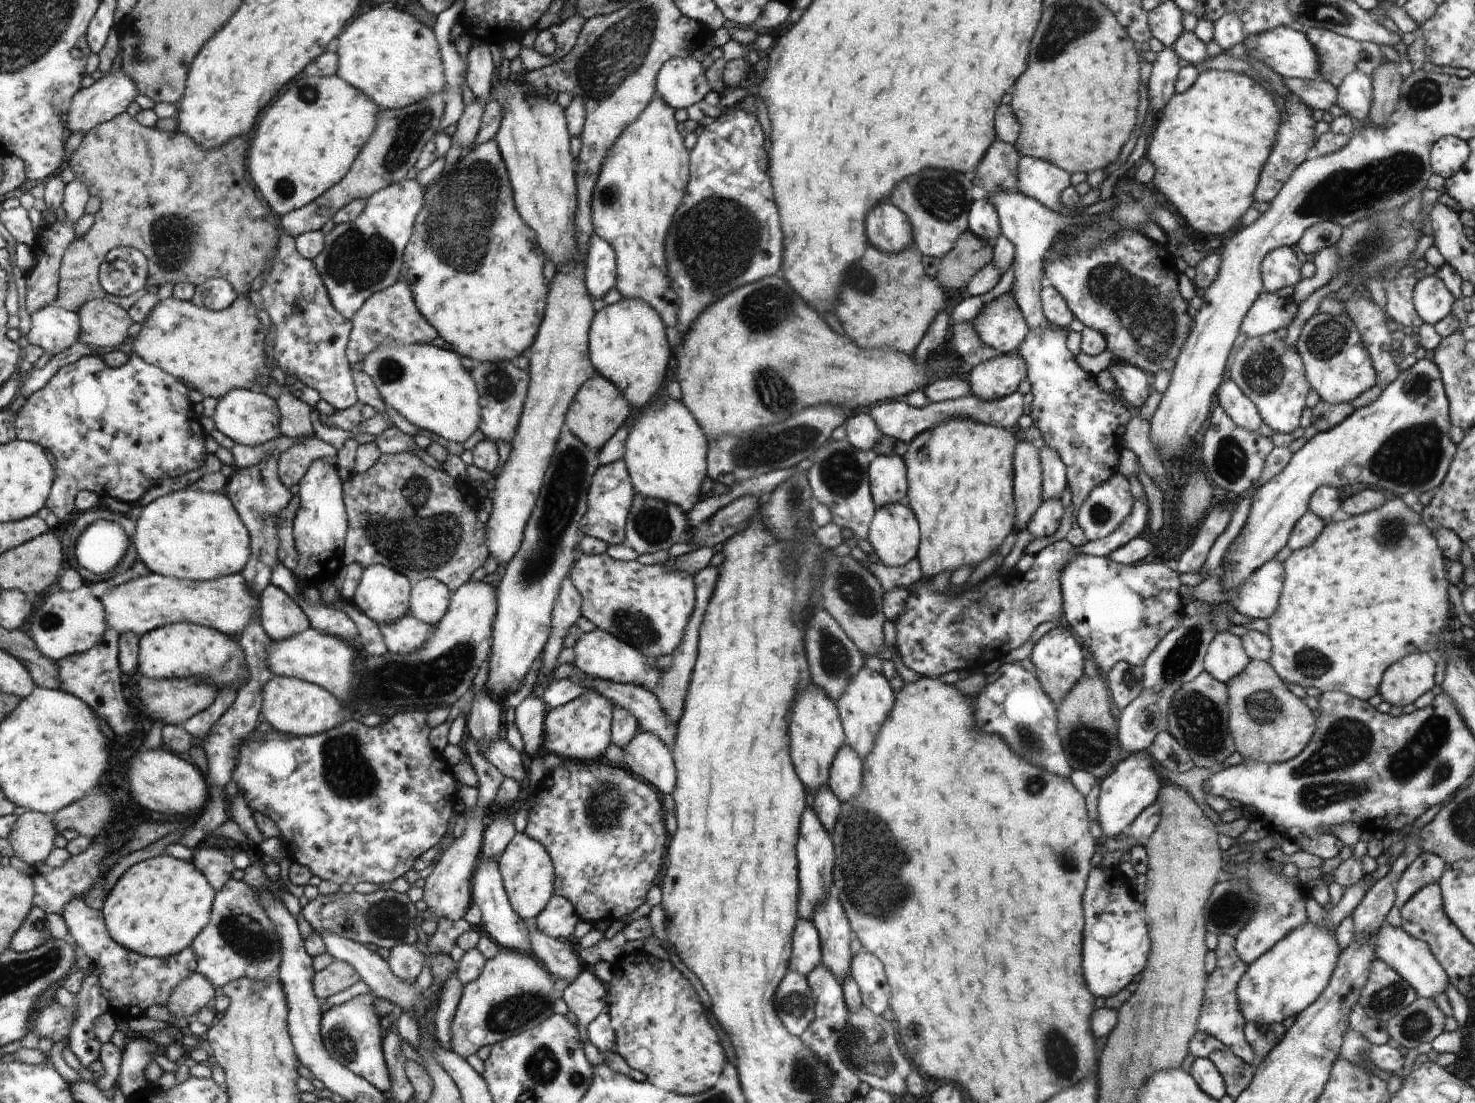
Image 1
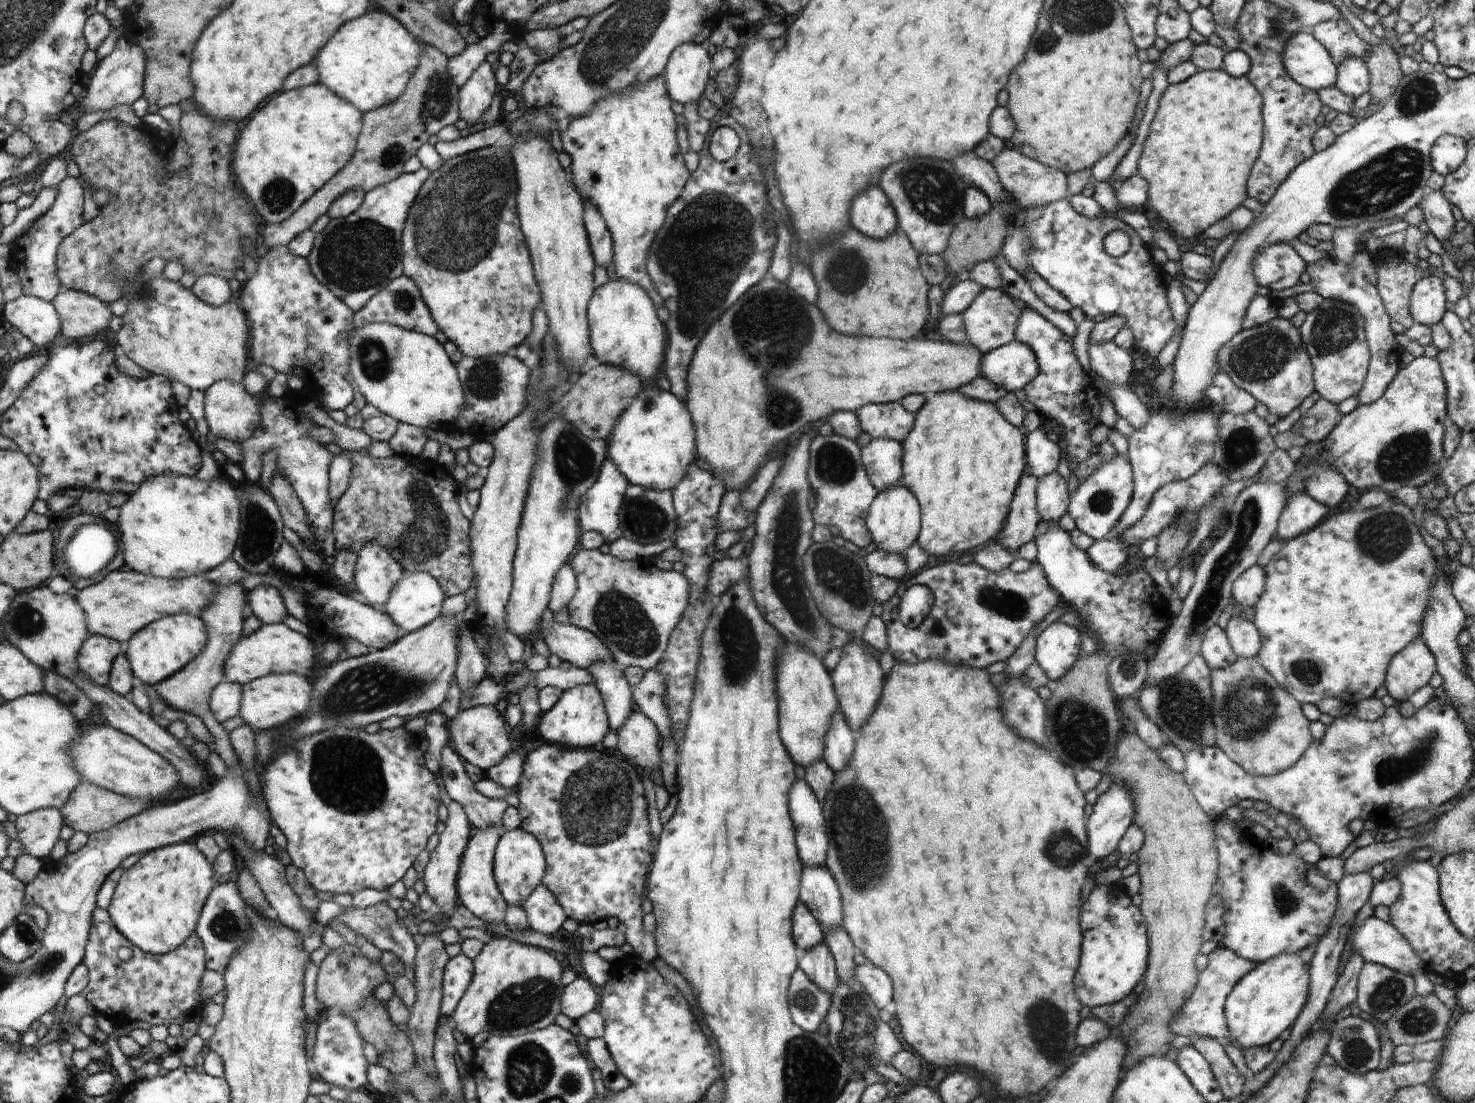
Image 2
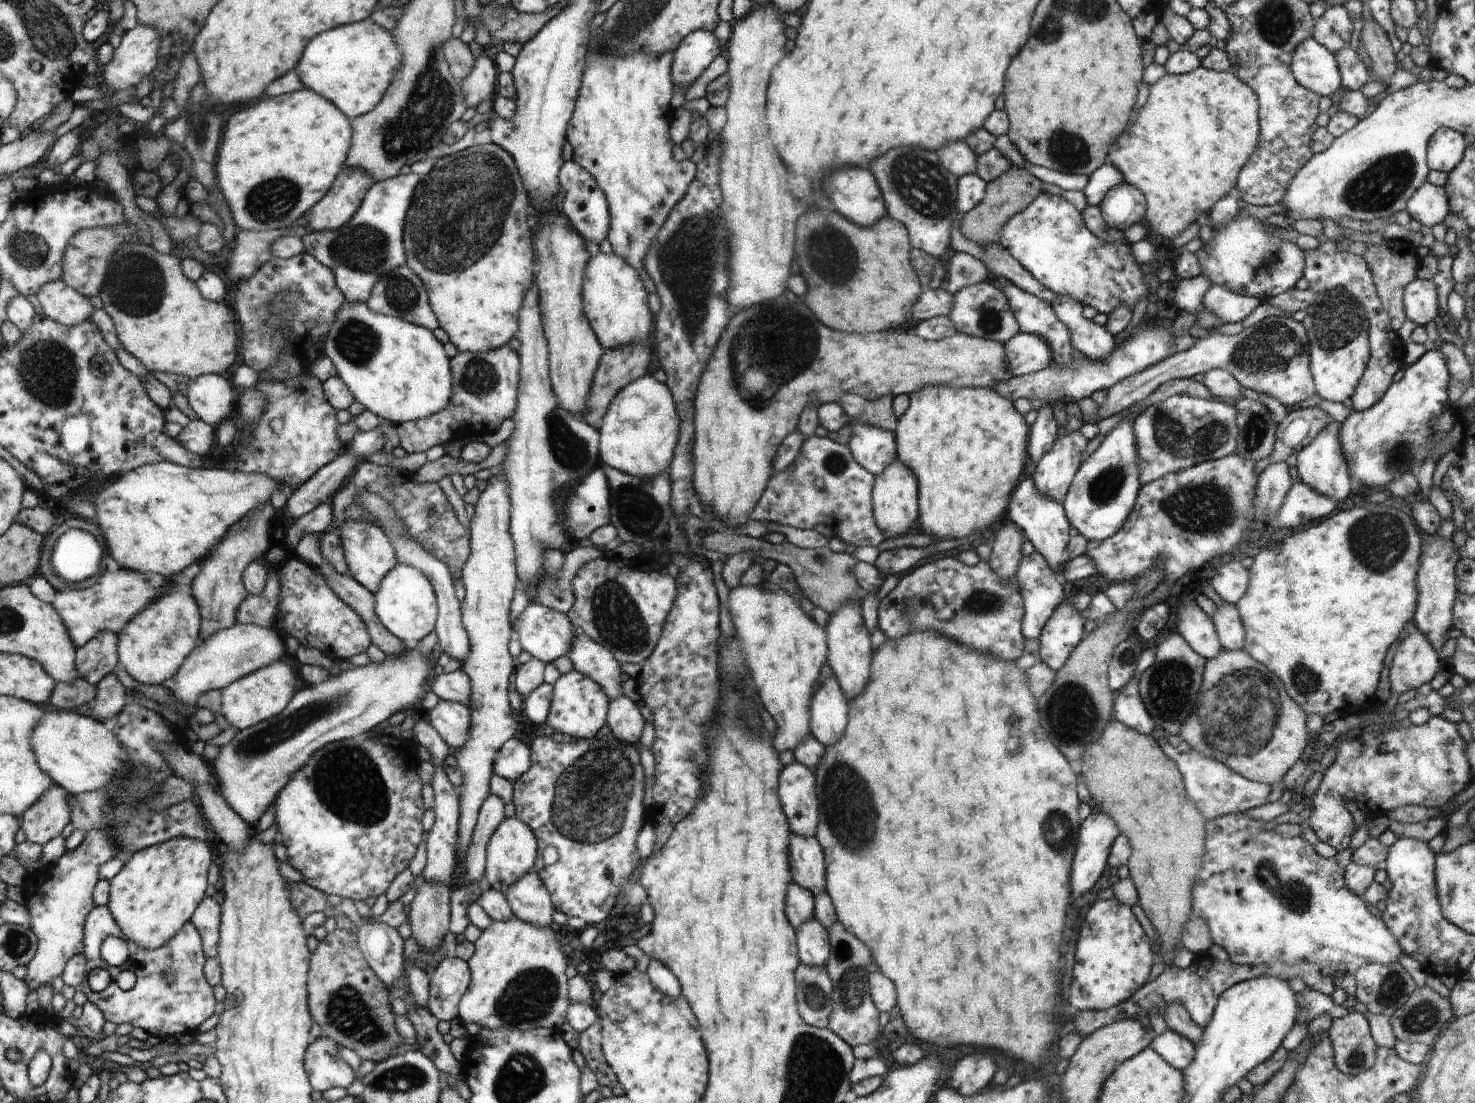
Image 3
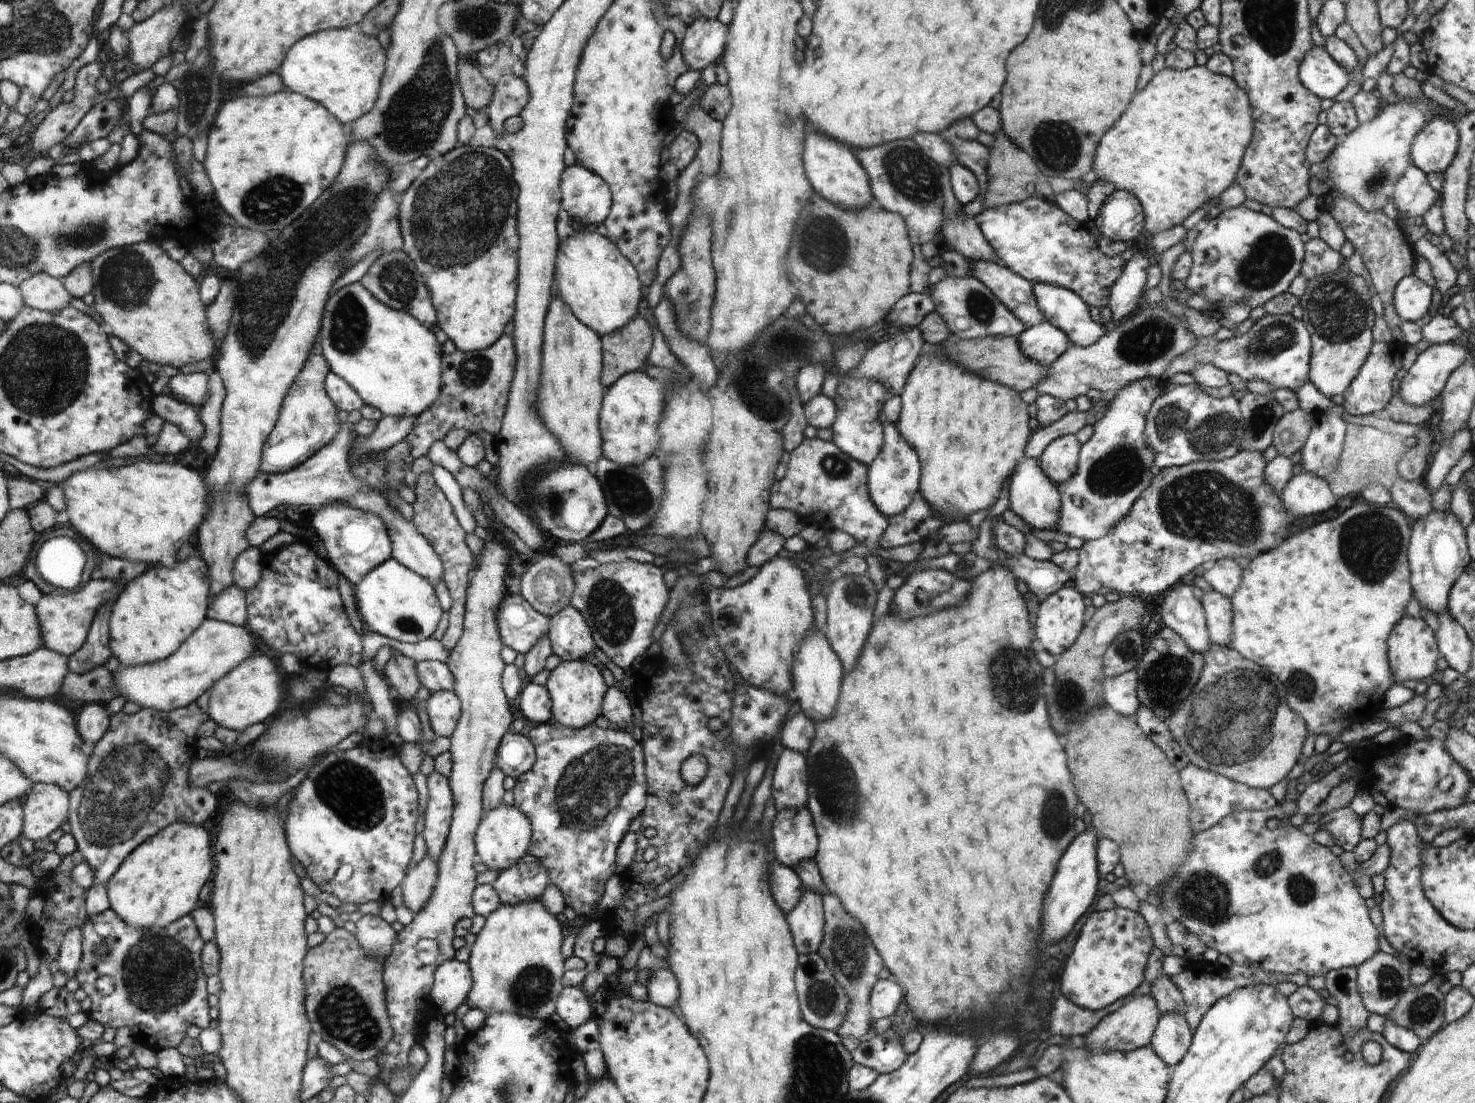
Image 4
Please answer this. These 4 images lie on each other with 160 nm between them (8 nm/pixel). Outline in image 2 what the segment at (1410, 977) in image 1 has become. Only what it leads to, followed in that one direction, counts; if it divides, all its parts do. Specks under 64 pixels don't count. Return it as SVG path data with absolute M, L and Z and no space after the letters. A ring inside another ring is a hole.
M1375 916L1369 917L1364 922L1360 922L1357 929L1354 929L1355 920L1348 932L1349 940L1352 940L1352 950L1358 951L1365 962L1382 965L1392 970L1406 973L1412 976L1416 971L1422 970L1422 959L1419 959L1418 953L1411 947L1411 944L1404 938L1404 935L1391 925L1390 921L1383 921Z

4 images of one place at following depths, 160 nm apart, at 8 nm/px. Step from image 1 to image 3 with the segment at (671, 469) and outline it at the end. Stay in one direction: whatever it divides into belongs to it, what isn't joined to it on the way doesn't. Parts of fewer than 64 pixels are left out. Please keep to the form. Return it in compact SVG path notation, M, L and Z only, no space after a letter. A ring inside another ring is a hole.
M648 374L624 386L608 405L602 426L598 430L601 464L641 479L653 479L668 471L680 438L681 419L674 406L676 401L668 386L650 378ZM628 396L642 398L642 418L620 418L620 402Z

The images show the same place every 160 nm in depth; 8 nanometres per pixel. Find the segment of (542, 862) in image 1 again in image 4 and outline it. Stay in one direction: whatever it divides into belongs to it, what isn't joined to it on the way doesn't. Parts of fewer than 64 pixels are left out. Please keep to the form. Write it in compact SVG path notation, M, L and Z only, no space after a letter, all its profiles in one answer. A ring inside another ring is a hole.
M500 805L498 808L484 813L476 832L477 860L483 862L490 870L498 874L513 866L526 856L532 846L532 824L520 809L513 806Z

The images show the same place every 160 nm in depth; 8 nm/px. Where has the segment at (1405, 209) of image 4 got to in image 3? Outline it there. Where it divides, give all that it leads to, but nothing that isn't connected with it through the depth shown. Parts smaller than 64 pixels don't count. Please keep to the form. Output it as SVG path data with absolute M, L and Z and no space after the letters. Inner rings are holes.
M1426 181L1407 202L1408 214L1420 224L1432 228L1444 223L1451 211L1449 198L1444 187L1434 186Z

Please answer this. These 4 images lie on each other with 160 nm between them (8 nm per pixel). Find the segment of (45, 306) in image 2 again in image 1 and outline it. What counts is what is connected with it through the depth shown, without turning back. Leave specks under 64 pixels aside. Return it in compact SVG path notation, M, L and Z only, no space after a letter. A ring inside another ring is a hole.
M56 303L32 315L32 330L28 336L30 344L41 346L46 352L58 356L78 344L82 333L80 313Z

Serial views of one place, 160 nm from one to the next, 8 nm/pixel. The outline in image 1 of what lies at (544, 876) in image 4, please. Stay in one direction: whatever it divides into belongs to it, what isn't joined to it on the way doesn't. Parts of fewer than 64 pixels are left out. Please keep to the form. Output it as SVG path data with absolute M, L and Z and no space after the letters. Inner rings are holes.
M554 894L545 910L534 920L538 932L555 939L565 940L578 924L574 905L563 896Z

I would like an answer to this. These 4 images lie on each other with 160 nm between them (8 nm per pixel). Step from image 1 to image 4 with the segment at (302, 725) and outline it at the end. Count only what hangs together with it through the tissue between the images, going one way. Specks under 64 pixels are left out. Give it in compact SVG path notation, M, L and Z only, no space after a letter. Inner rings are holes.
M251 656L210 689L208 718L218 726L240 732L252 724L268 721L282 704L282 684L274 662L268 656Z

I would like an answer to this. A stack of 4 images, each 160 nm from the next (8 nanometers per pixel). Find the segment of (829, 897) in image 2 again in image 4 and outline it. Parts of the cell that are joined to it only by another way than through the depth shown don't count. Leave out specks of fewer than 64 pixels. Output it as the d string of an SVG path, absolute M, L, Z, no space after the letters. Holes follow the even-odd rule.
M807 807L784 809L772 822L772 852L780 864L794 869L814 859L820 846L816 824Z

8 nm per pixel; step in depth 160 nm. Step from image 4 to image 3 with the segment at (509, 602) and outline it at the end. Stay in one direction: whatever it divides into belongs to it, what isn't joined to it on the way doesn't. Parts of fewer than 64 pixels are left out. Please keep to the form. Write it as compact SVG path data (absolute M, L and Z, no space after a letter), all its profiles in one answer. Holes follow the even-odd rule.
M532 600L516 620L514 630L523 650L543 663L553 663L560 656L569 656L573 644L577 642L578 629L569 617Z

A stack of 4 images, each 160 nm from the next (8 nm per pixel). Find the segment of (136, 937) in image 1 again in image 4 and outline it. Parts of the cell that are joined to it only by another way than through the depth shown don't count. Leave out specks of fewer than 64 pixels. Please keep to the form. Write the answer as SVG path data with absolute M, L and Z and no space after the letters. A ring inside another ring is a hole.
M176 821L138 847L108 882L111 908L131 925L167 927L190 915L202 884L212 874L210 838L204 828Z

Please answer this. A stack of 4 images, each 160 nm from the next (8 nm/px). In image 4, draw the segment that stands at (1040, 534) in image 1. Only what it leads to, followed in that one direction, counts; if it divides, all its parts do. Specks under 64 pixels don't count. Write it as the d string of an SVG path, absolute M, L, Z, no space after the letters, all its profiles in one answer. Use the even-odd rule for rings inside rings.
M1068 433L1049 442L1038 460L1051 481L1066 483L1077 474L1080 450L1081 444L1076 435Z

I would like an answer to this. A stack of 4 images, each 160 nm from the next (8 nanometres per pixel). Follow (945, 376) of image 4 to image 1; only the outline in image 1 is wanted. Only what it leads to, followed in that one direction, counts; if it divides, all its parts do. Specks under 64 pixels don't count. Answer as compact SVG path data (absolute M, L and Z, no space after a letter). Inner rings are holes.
M950 419L944 422L938 428L934 427L931 431L921 432L915 436L908 445L907 451L903 454L906 468L908 469L908 498L906 504L913 510L920 522L921 542L920 550L917 554L917 559L921 562L921 571L923 572L924 580L932 580L936 574L941 572L955 572L962 566L970 566L976 568L980 562L984 562L990 554L995 554L1000 548L1002 540L1012 533L1014 530L1014 496L1012 496L1012 469L1014 468L1014 454L1017 446L1016 438L1012 436L1012 432L1002 430L1002 428L994 425L983 425L977 421L970 419Z

